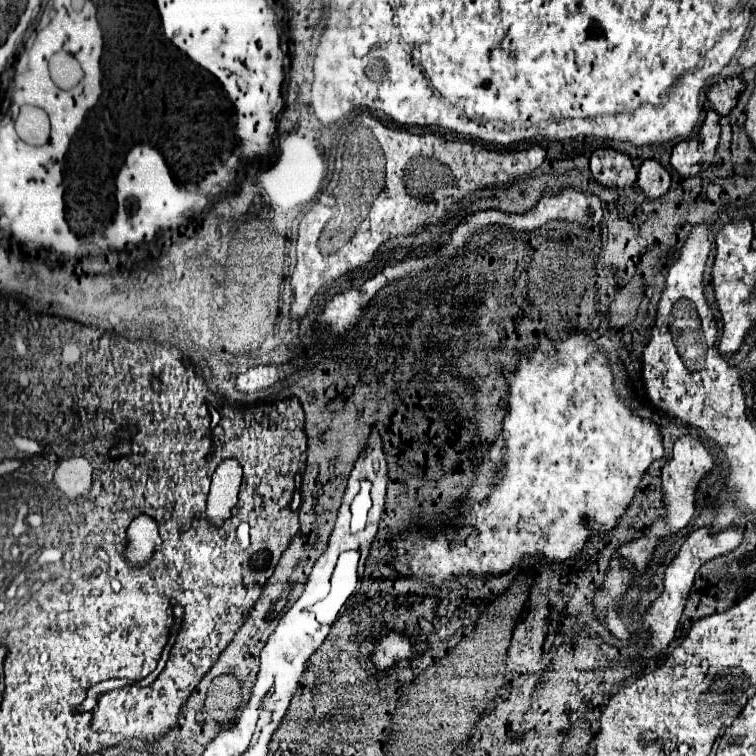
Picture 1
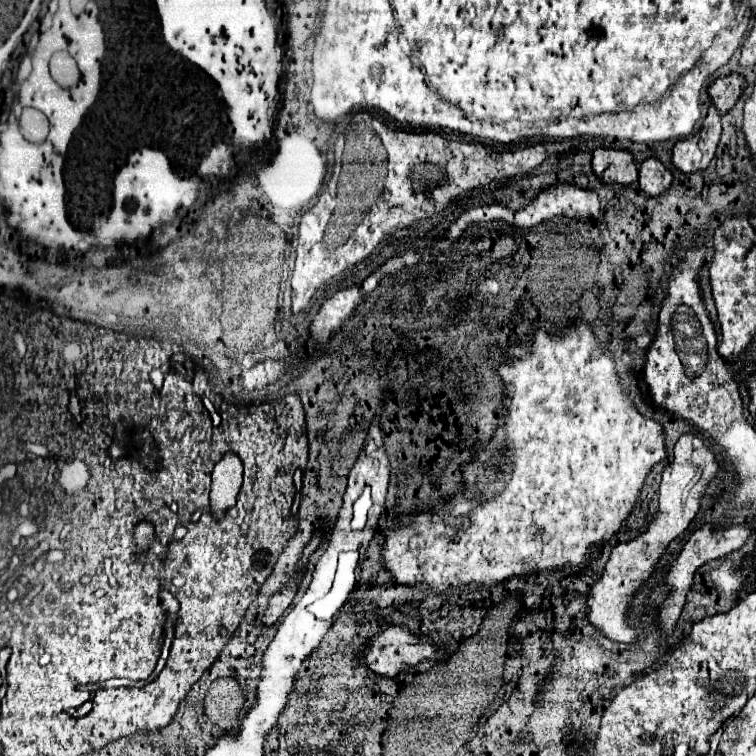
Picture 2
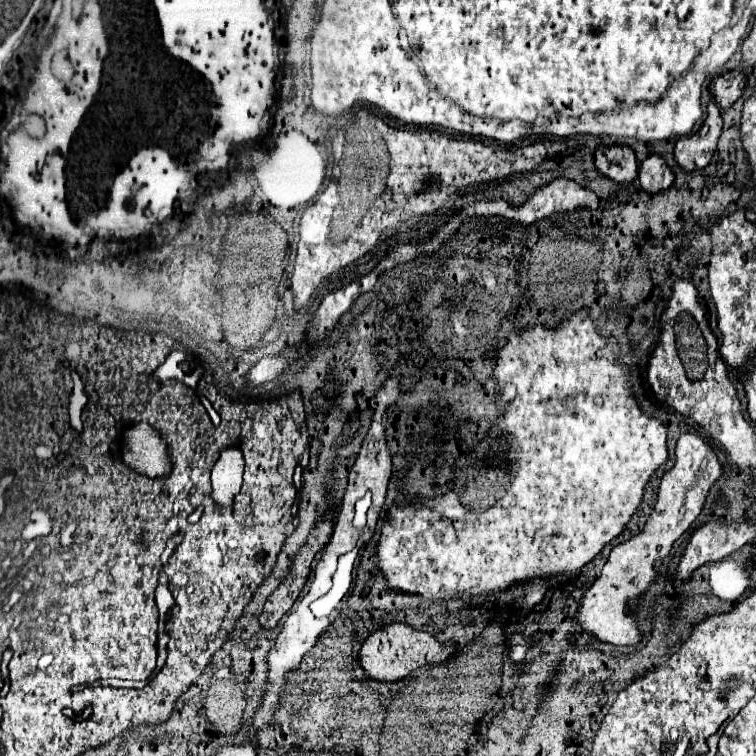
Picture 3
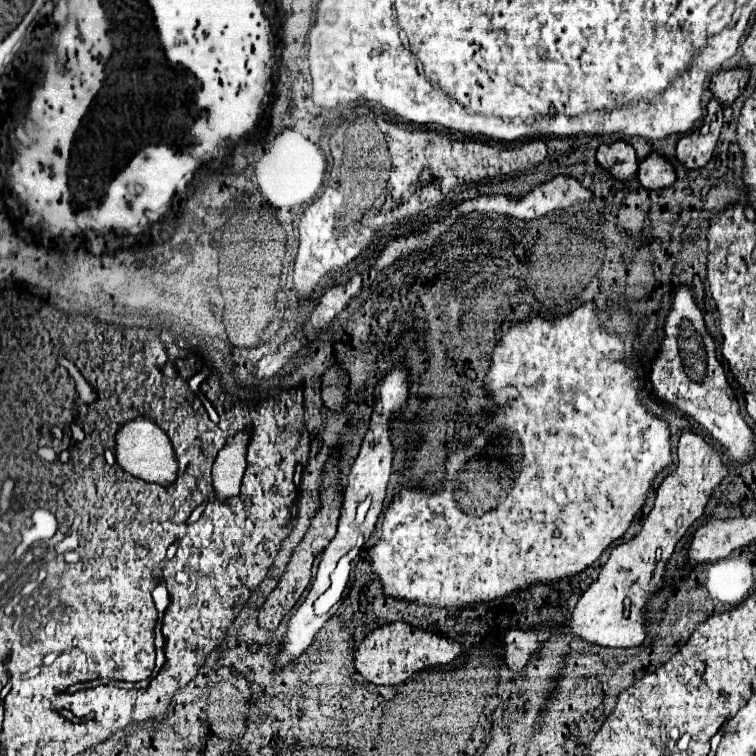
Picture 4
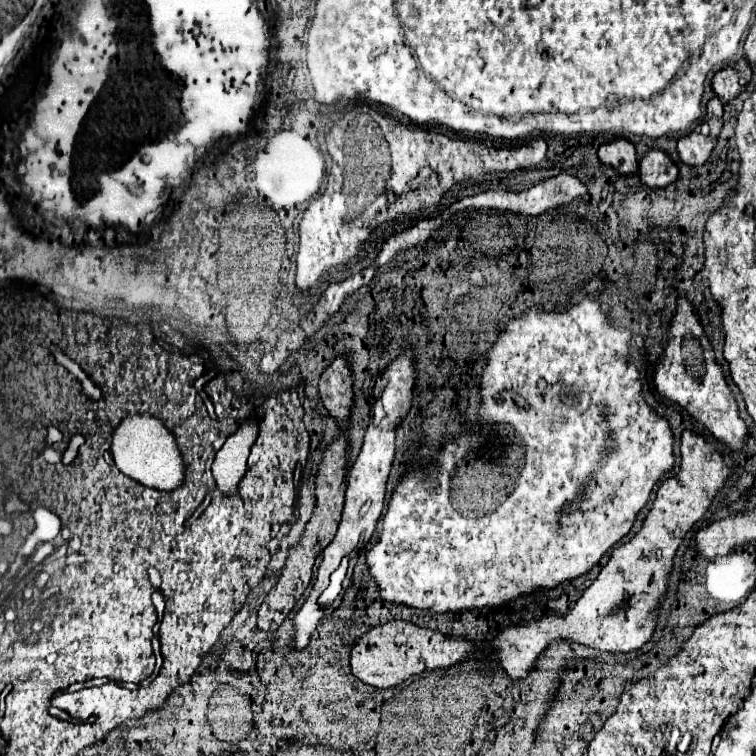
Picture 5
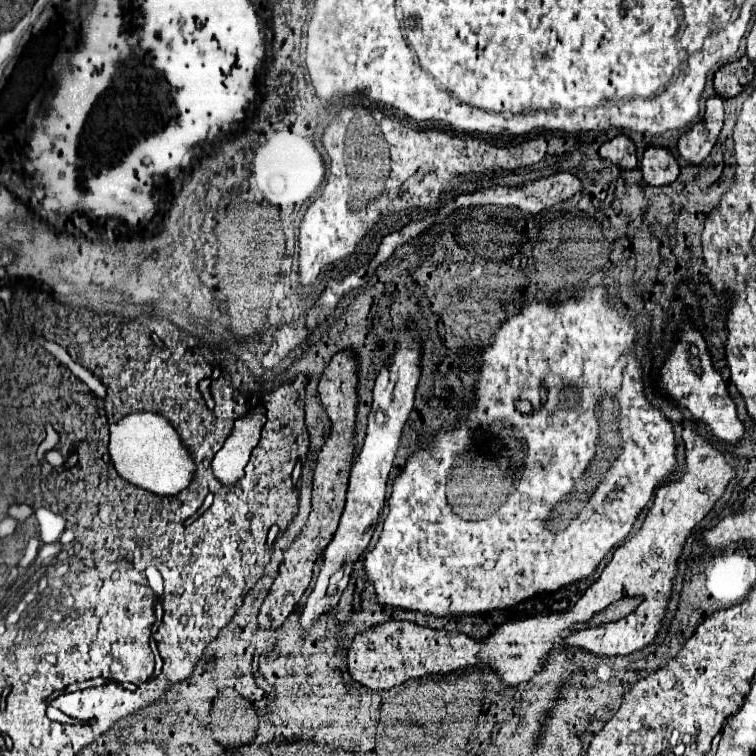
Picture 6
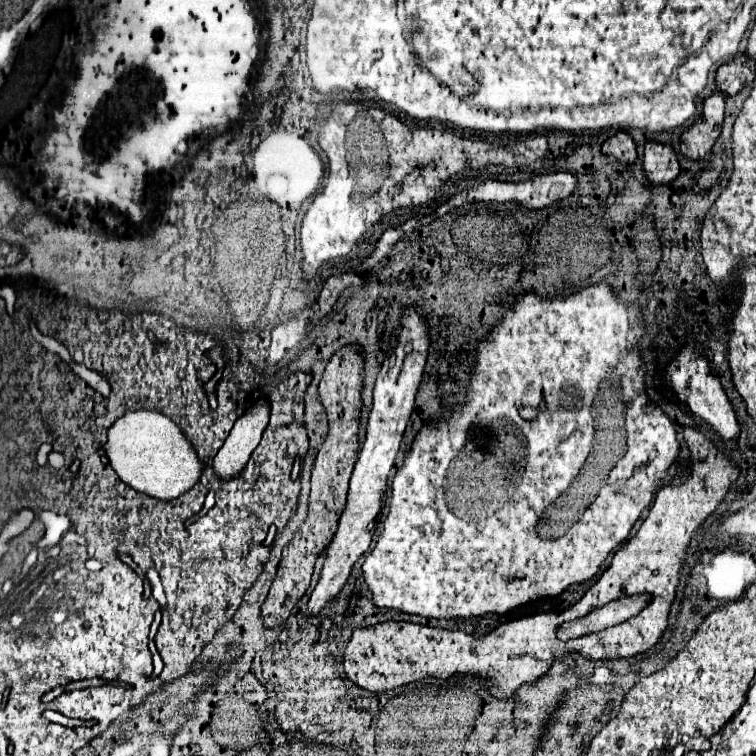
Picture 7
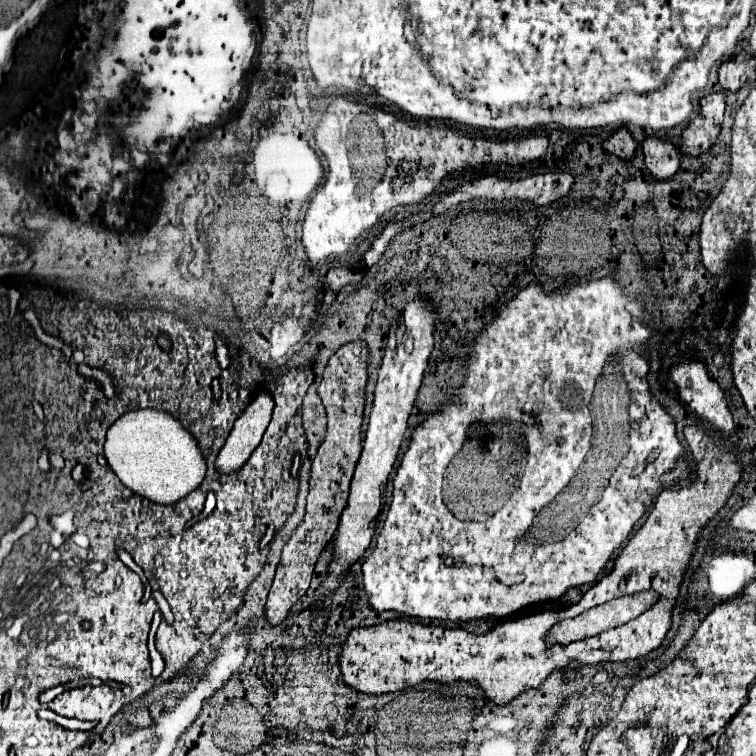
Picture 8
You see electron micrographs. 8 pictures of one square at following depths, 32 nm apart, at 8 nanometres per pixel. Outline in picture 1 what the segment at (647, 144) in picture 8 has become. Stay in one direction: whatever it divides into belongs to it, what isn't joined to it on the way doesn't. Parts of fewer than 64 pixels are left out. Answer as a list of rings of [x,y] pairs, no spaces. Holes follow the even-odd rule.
[[[644,160],[638,170],[638,184],[648,198],[660,198],[670,188],[670,172],[658,160]]]

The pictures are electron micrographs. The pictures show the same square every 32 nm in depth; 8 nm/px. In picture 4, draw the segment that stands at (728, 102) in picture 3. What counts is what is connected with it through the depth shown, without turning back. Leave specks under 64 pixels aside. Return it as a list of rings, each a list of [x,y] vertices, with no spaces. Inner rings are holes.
[[[732,68],[732,70],[722,70],[712,78],[712,92],[714,98],[718,102],[722,102],[722,106],[728,106],[730,102],[734,102],[740,92],[744,90],[744,86],[748,84],[750,72],[746,68]]]

